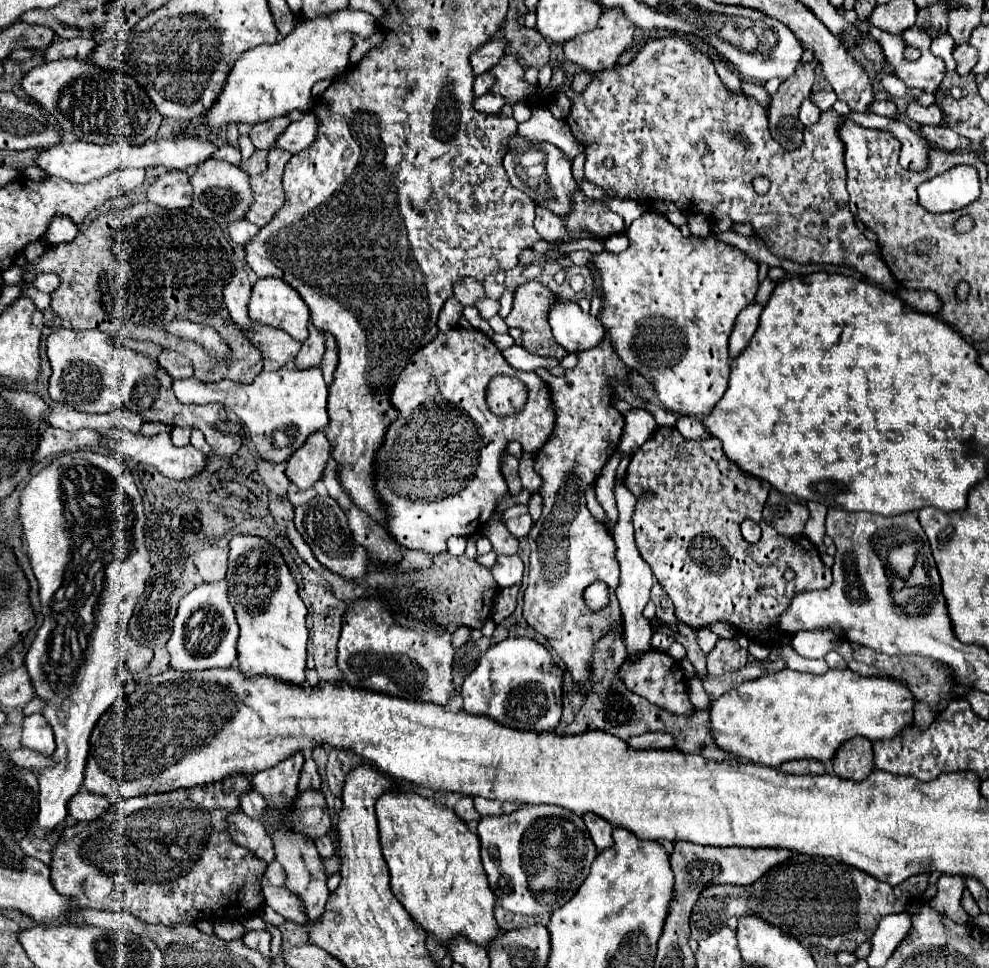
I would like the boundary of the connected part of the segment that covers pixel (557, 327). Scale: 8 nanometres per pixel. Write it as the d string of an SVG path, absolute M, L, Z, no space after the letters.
M556 300L548 312L548 324L554 340L568 352L594 348L604 336L598 318L584 314L576 302Z

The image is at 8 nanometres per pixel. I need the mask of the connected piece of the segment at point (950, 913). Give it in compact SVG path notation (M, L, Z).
M942 874L938 880L938 894L928 900L928 906L938 910L940 914L952 918L956 924L968 924L970 916L962 910L960 898L964 892L964 878Z

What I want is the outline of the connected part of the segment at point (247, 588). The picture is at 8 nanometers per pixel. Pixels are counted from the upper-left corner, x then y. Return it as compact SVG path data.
M234 534L226 578L230 582L228 596L240 626L238 668L244 674L270 674L286 682L304 684L308 640L306 604L298 596L298 584L282 552L260 536Z

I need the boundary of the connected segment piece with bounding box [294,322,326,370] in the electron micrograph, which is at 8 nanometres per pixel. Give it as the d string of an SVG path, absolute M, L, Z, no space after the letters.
M312 322L308 324L308 330L310 330L310 336L308 340L302 344L300 352L296 354L294 358L294 364L296 368L306 368L306 366L320 366L322 362L322 354L324 354L324 332L320 332Z

